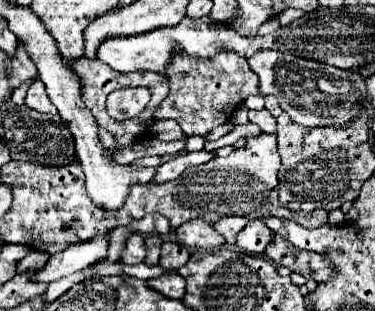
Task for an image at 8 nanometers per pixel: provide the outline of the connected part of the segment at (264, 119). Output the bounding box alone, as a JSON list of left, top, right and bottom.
[249,110,275,134]

